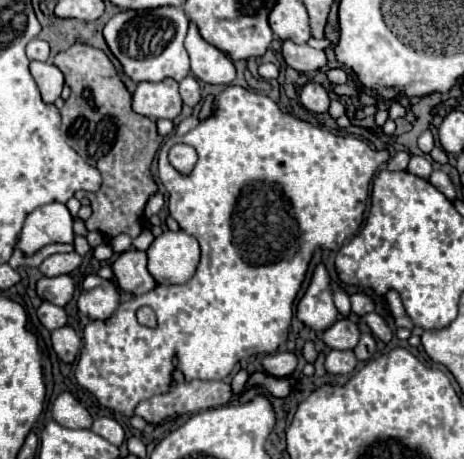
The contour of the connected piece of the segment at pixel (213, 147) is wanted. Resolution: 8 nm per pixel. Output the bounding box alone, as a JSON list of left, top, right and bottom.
[75,86,389,416]

